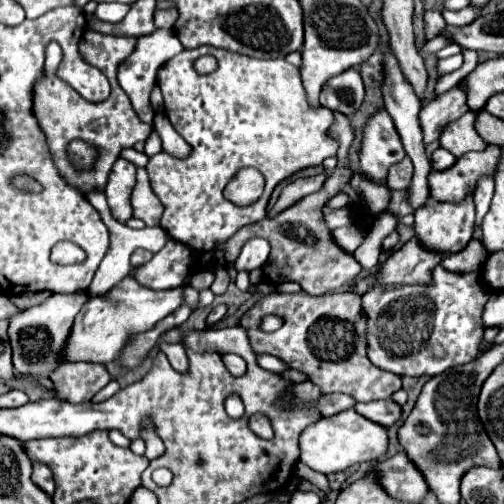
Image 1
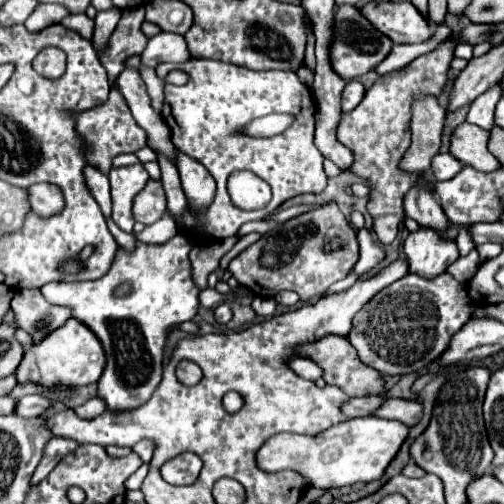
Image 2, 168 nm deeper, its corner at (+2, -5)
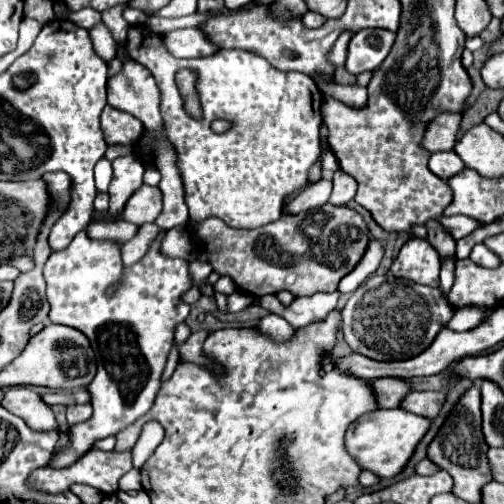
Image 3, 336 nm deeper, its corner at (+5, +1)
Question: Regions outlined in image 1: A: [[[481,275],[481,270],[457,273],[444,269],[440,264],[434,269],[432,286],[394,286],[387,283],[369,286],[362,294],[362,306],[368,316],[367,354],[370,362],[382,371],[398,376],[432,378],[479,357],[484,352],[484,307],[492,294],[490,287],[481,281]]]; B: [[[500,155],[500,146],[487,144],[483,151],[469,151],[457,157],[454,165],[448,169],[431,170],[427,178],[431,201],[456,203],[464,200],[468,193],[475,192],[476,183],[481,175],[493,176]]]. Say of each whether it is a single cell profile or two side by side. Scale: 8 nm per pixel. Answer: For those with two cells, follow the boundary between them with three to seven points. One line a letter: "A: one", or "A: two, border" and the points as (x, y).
A: one
B: one

